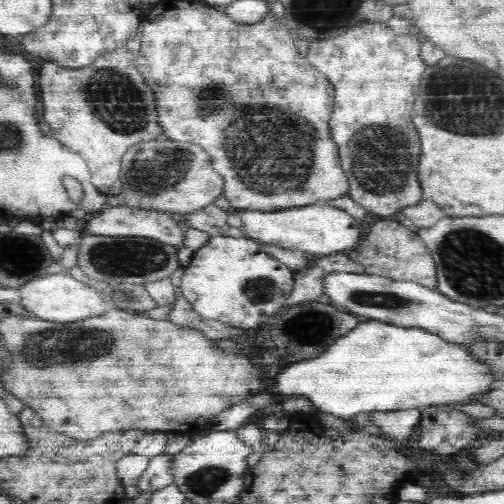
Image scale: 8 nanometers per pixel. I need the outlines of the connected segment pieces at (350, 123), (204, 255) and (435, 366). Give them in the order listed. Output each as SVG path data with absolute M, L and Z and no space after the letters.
M365 22L358 26L352 26L352 28L334 38L319 41L311 40L309 46L310 50L306 54L308 62L312 62L312 66L316 66L316 70L324 72L328 76L328 80L334 84L334 88L336 88L336 108L332 112L330 126L332 126L332 136L336 138L336 144L340 148L340 160L344 162L344 172L348 174L348 180L352 182L352 186L349 186L348 195L367 211L379 215L381 218L387 218L398 210L422 200L417 169L420 142L418 142L418 134L416 134L414 124L410 124L410 110L412 110L414 100L416 100L416 88L418 88L418 82L420 82L421 76L427 67L427 64L424 64L424 59L419 55L420 42L409 33L405 35L396 34L388 26L387 22Z
M210 236L204 245L198 250L194 251L194 254L188 262L188 265L184 267L184 271L182 272L182 277L180 280L180 290L184 298L186 298L187 302L190 302L190 305L193 307L193 310L196 310L196 313L202 316L204 319L219 321L225 323L226 325L240 328L240 329L254 329L259 326L267 325L272 316L276 316L282 309L285 307L284 302L286 298L292 293L293 288L293 280L294 280L295 272L290 270L288 266L280 263L274 257L271 257L268 253L266 253L261 247L260 243L251 239L250 237L227 237L227 236Z
M361 317L356 326L330 344L323 353L310 355L307 360L292 365L283 365L274 380L276 393L279 400L292 395L305 395L318 406L317 411L345 420L368 410L402 410L438 405L450 408L457 404L470 404L492 390L500 376L495 364L474 356L475 351L468 346L471 346L470 342L444 340L444 336L423 327L402 327L382 319Z

